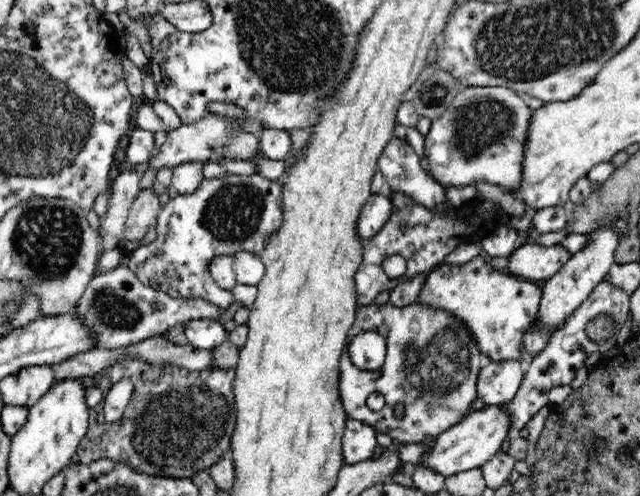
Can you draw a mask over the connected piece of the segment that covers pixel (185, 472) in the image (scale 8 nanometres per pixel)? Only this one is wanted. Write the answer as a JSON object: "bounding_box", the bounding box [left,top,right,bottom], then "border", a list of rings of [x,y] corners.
{"bounding_box":[78,359,236,478],"border":[[[123,359],[117,365],[107,367],[101,373],[93,375],[95,387],[105,395],[111,386],[122,379],[133,382],[132,401],[123,415],[123,420],[115,423],[95,421],[93,408],[90,409],[93,423],[93,443],[78,445],[78,461],[88,464],[98,459],[111,459],[123,462],[127,466],[145,474],[166,478],[191,478],[201,470],[207,471],[223,456],[229,456],[231,436],[236,426],[233,380],[236,368],[207,366],[205,370],[189,371],[185,368],[165,365],[163,369],[139,359]]]}

